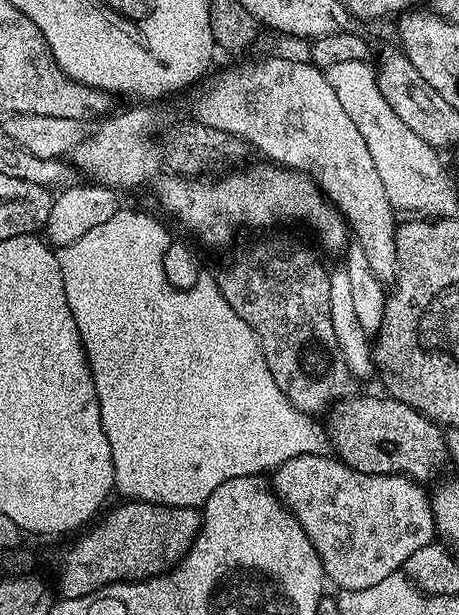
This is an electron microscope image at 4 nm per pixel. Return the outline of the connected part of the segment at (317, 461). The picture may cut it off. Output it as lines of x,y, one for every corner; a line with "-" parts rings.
329,454
292,457
273,468
273,475
274,494
290,508
304,533
308,533
308,541
318,550
326,579
342,591
367,591
381,581
384,569
405,568
408,557
412,557
416,549
435,542
434,514
427,488
406,475
360,473

